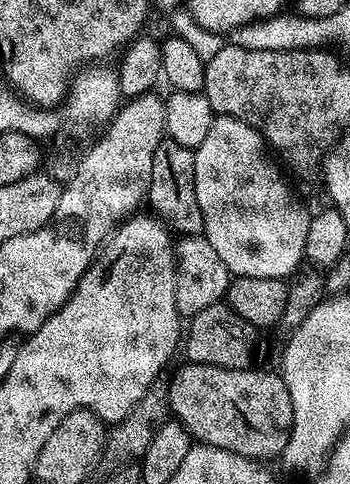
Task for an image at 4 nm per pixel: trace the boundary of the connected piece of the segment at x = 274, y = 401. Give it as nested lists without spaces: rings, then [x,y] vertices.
[[[186,362],[184,366],[182,371],[174,373],[173,380],[167,386],[169,410],[176,422],[183,424],[198,444],[227,449],[254,461],[269,461],[265,459],[282,454],[292,433],[293,421],[291,397],[280,374],[272,375],[269,371],[258,369],[236,371],[191,362]]]

